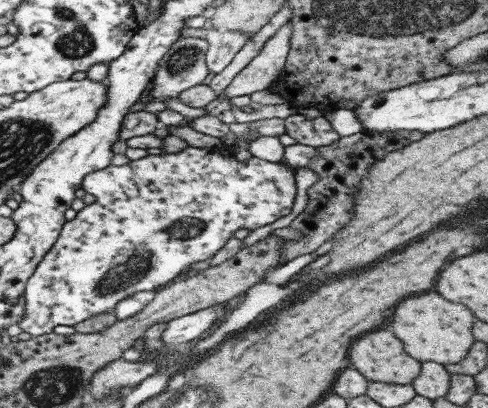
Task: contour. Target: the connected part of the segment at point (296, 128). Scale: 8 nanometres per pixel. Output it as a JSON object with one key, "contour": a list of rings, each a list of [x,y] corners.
{"contour":[[[297,112],[283,119],[283,129],[298,143],[312,147],[327,146],[340,137],[324,117],[307,120]]]}

